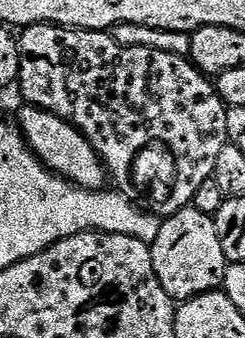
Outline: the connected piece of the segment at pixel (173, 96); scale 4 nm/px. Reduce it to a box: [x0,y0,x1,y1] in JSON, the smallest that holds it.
[16,23,228,217]

